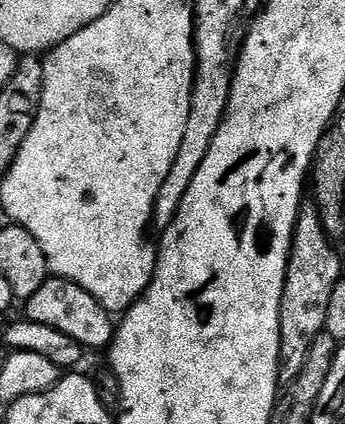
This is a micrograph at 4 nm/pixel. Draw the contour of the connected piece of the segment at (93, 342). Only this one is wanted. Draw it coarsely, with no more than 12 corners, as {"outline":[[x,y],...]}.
{"outline":[[68,278],[25,299],[26,321],[106,351],[108,307]]}

